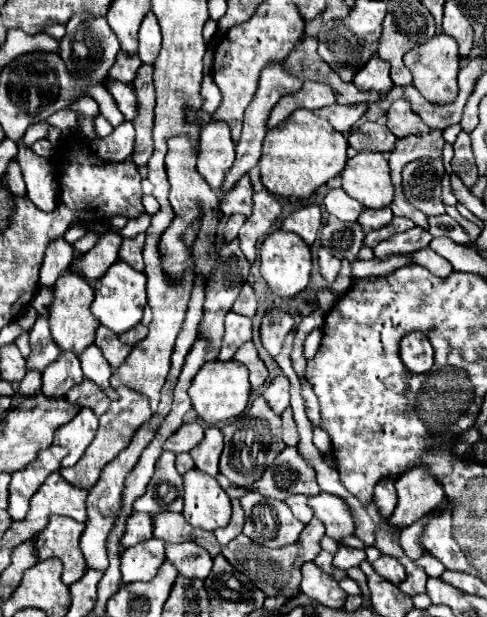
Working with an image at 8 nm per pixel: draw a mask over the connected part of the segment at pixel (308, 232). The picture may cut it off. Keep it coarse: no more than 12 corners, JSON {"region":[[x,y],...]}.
{"region":[[317,204],[295,210],[283,220],[283,230],[313,244],[321,230]]}

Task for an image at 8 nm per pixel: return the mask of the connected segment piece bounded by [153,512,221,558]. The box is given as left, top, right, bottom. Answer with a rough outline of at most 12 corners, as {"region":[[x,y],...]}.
{"region":[[175,512],[155,514],[153,536],[195,542],[213,558],[221,552],[213,532],[193,528]]}

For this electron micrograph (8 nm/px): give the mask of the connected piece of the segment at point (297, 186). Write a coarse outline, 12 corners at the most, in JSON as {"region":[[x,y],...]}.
{"region":[[299,108],[269,130],[261,182],[309,198],[343,172],[347,138]]}

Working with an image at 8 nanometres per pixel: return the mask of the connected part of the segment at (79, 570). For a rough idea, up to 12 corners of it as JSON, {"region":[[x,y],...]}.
{"region":[[51,516],[37,536],[39,560],[59,558],[63,582],[85,572],[79,548],[85,524]]}

